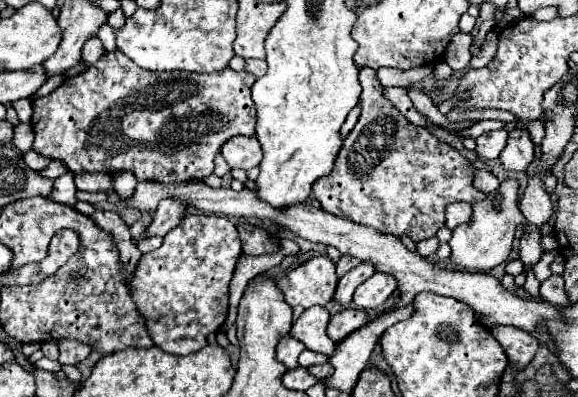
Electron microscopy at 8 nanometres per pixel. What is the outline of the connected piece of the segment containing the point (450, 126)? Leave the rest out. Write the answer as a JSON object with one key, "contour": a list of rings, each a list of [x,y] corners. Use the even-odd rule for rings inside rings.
{"contour":[[[409,87],[407,91],[409,91],[409,99],[413,101],[415,109],[417,109],[417,111],[419,111],[419,113],[421,113],[425,119],[429,119],[429,121],[431,121],[431,123],[435,123],[435,125],[441,125],[441,127],[445,127],[445,129],[457,131],[472,127],[479,122],[478,120],[450,122],[445,119],[445,115],[441,115],[441,113],[437,111],[437,107],[433,107],[431,99],[429,99],[425,93],[415,91],[415,89],[411,89],[411,87]]]}

